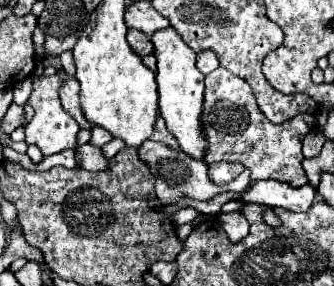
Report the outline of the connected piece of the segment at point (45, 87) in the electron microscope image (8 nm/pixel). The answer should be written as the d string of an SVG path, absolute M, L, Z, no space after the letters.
M39 61L35 71L37 77L33 79L33 91L29 97L29 105L35 109L33 119L27 123L25 127L25 135L27 135L27 143L33 143L41 149L43 155L53 155L53 153L61 153L65 149L75 149L77 147L77 133L79 133L79 125L77 121L61 107L59 101L59 89L63 87L63 79L59 75L53 77L45 77L43 75L43 63Z

